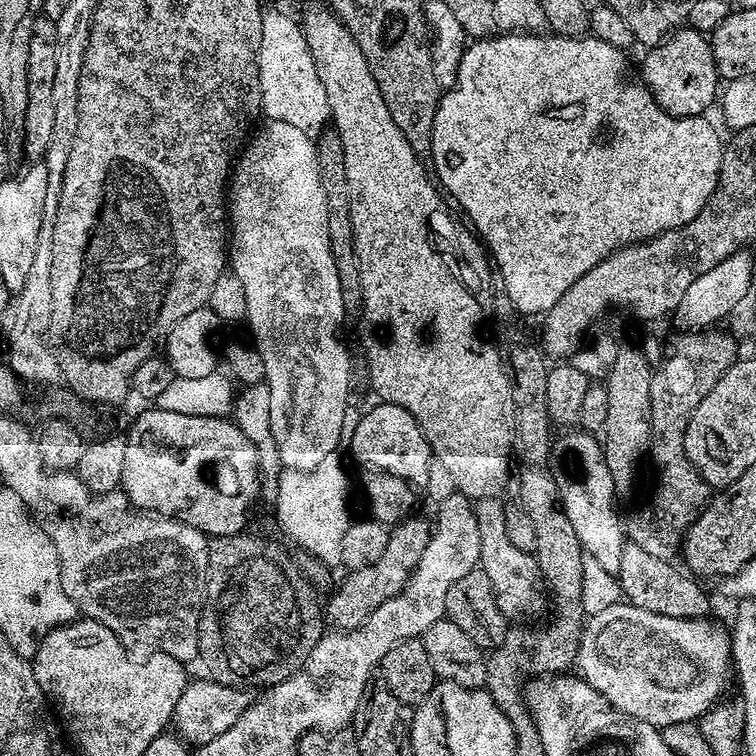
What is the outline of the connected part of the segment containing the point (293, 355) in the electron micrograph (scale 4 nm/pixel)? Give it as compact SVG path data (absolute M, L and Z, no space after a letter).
M268 120L265 128L247 141L246 147L239 153L230 173L230 183L226 189L226 219L230 225L230 270L242 282L246 289L246 325L252 331L251 343L256 354L265 363L263 383L270 390L270 426L274 430L276 449L280 455L280 463L285 469L297 468L309 472L325 463L328 456L340 444L340 435L344 432L344 415L348 412L348 387L352 384L352 356L348 348L336 335L340 332L340 323L344 320L346 303L342 282L339 281L338 268L331 253L330 235L327 230L326 197L319 181L317 141L307 132L298 130L298 126L290 126L290 122Z

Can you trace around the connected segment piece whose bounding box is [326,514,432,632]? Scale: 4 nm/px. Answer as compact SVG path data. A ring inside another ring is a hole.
M409 515L389 531L386 548L378 561L373 565L349 571L346 575L348 577L341 582L340 589L329 600L326 600L326 620L333 629L349 632L362 626L362 622L366 622L366 618L370 618L370 614L374 614L374 610L378 606L382 606L382 602L394 598L406 586L410 574L416 569L418 558L422 558L422 550L426 550L426 542L430 542L432 537L432 524L416 515Z

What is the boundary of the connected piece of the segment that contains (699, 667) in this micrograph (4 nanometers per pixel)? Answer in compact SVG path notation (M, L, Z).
M621 602L587 617L584 631L580 633L575 667L582 679L594 686L594 690L598 690L598 694L606 697L618 710L663 730L674 722L696 720L727 693L724 691L728 683L734 680L730 671L731 655L729 629L715 624L712 618L650 614L650 610Z

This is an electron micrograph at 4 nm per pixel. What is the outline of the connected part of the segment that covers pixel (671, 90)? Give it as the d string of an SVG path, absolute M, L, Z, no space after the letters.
M683 26L672 31L660 45L647 49L643 53L644 61L638 64L638 72L645 86L652 92L652 96L658 102L662 110L666 110L671 116L704 116L707 108L717 103L718 73L714 62L714 50L711 39L705 33Z

